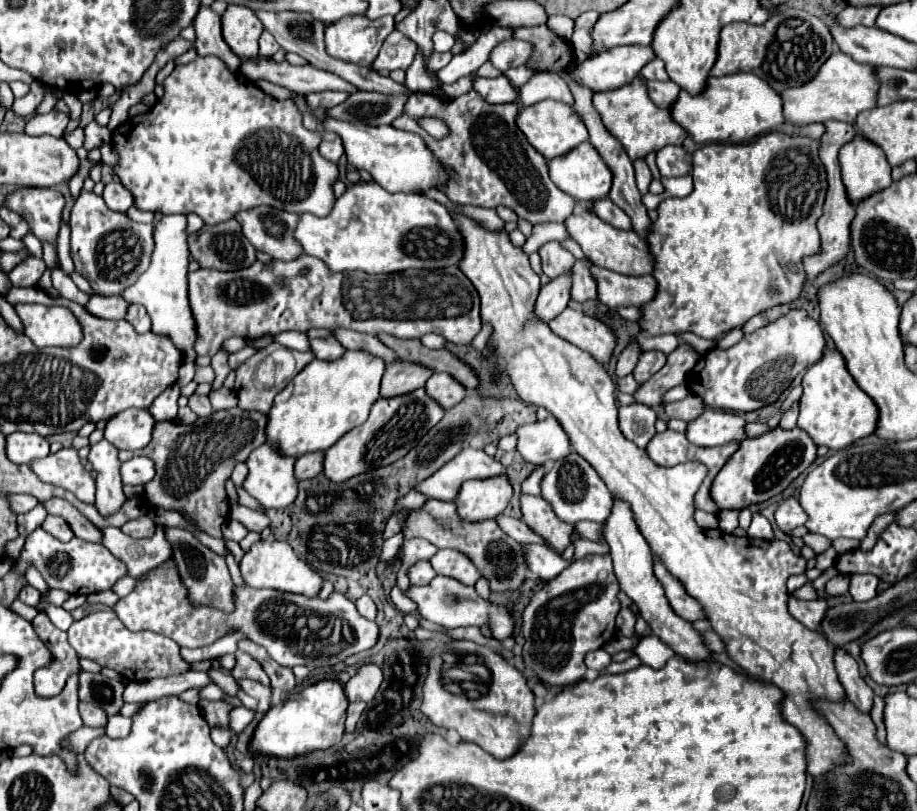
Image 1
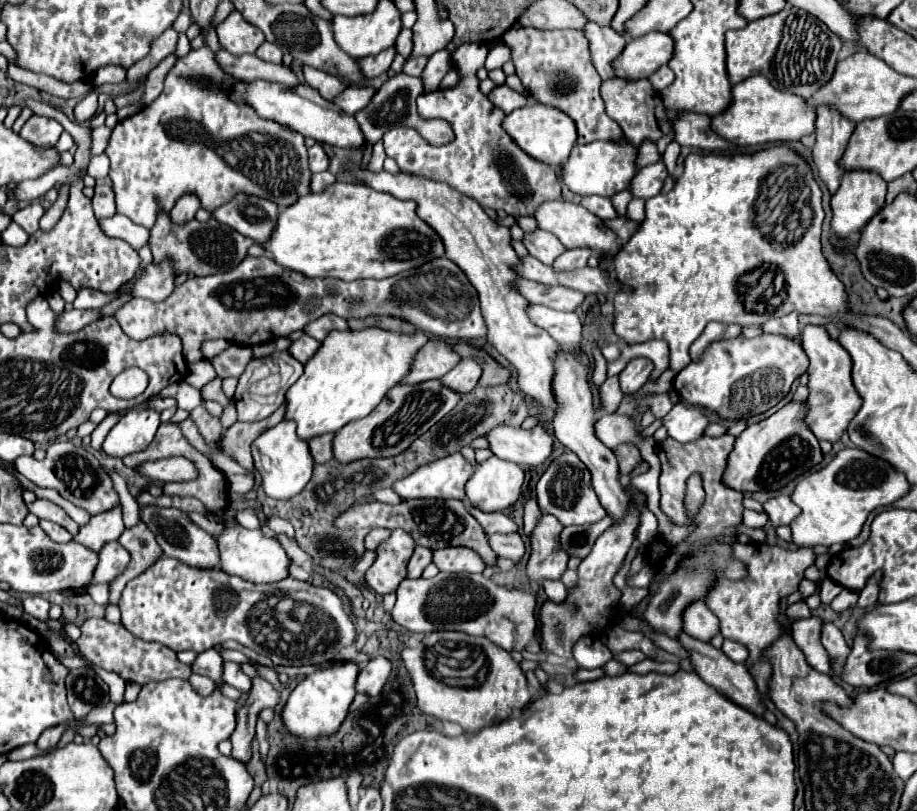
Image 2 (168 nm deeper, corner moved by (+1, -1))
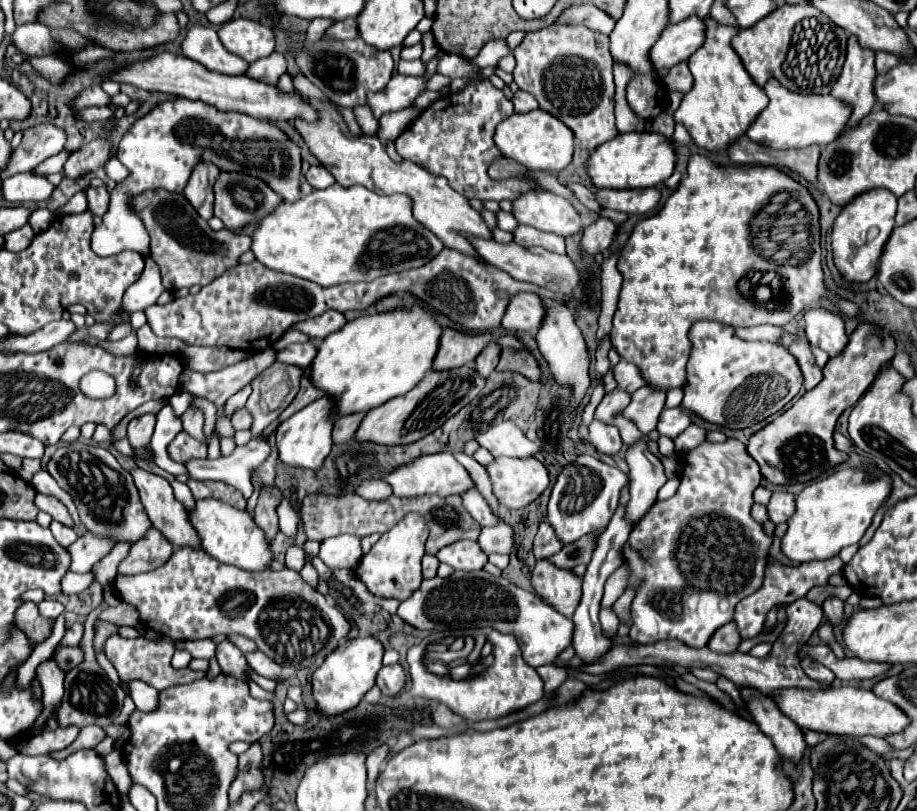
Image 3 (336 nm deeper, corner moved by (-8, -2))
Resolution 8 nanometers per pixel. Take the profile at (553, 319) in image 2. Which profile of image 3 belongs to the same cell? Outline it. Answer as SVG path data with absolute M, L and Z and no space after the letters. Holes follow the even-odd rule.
M523 294L513 296L513 302L509 302L509 308L503 316L503 328L511 332L539 332L549 308L539 296Z

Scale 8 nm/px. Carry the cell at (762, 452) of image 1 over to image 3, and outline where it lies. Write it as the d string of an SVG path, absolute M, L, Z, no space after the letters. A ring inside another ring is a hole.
M861 324L851 336L841 356L827 362L823 368L823 380L817 388L805 392L787 412L777 416L765 428L749 438L747 452L759 464L761 476L771 484L797 484L811 482L825 474L829 468L847 460L847 454L835 450L833 430L841 412L863 396L873 382L877 370L895 356L895 340L881 334L877 326Z

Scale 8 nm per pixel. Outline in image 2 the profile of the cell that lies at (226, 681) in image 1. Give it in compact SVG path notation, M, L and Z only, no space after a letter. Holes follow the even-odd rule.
M208 649L208 651L198 653L190 667L192 667L192 673L206 675L214 681L218 681L222 677L222 657L218 655L216 649Z

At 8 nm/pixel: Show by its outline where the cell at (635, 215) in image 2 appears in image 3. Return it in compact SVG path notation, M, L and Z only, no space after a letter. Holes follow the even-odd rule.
M619 250L611 254L601 266L601 288L603 288L603 300L601 300L601 316L599 316L599 330L597 340L601 340L605 334L611 332L611 320L617 306L617 296L621 288L621 274L617 272L617 258Z

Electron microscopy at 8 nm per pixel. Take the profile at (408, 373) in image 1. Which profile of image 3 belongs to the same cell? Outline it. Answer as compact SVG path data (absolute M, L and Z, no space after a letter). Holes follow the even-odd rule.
M443 330L439 350L433 360L431 370L443 372L443 370L461 368L461 366L473 362L491 340L493 340L493 336L489 332L465 334L465 332L455 332L455 330Z

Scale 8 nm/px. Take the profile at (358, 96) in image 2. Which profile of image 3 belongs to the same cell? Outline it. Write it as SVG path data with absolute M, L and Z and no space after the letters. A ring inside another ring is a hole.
M395 74L381 92L367 94L367 106L371 108L371 112L377 120L387 112L403 110L409 106L409 100L413 100L413 96L417 96L417 92L425 90L425 78L427 78L427 74L419 76L419 78Z

